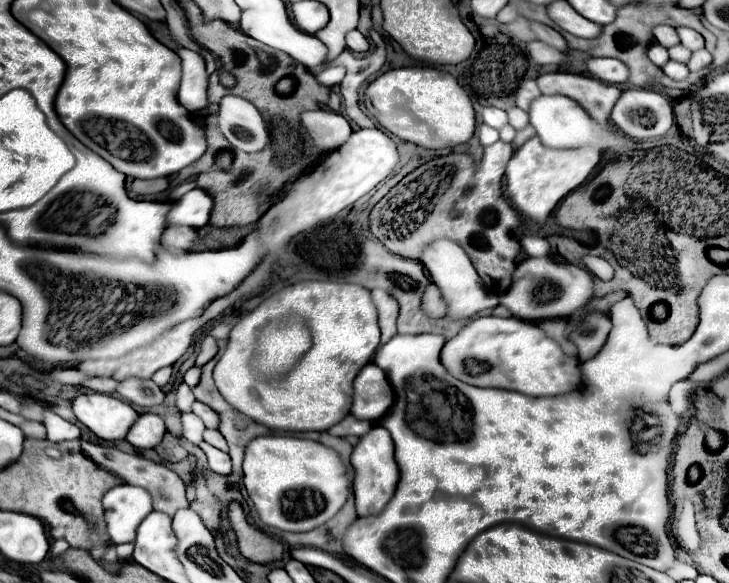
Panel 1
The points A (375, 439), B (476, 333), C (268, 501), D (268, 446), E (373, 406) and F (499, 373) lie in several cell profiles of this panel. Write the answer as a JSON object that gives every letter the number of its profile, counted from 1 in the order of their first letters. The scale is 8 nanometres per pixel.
{"A":1,"B":2,"C":3,"D":3,"E":4,"F":2}

